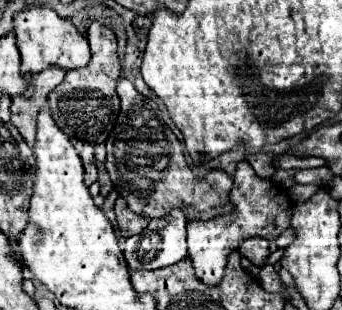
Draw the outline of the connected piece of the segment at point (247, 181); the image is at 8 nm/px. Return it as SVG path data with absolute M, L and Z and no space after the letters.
M247 160L239 162L233 180L235 180L233 190L231 190L231 202L235 204L233 214L219 216L209 222L193 222L193 220L187 222L187 246L189 246L187 258L191 260L195 268L195 276L199 276L199 280L207 286L217 286L223 280L227 258L233 250L241 246L243 240L255 238L255 236L275 240L277 238L277 224L275 224L277 216L279 216L279 236L291 224L291 214L293 214L291 196L285 190L279 192L271 180L259 178L255 170L247 164Z

